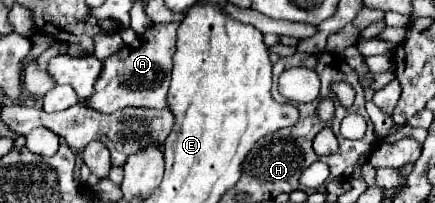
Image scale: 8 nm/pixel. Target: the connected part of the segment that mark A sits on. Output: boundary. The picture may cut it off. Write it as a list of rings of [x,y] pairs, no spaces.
[[[157,23],[151,25],[135,43],[123,45],[117,53],[103,61],[103,73],[95,81],[95,93],[83,101],[87,107],[99,113],[115,113],[125,107],[167,107],[167,89],[173,69],[175,53],[175,35],[179,23]]]

